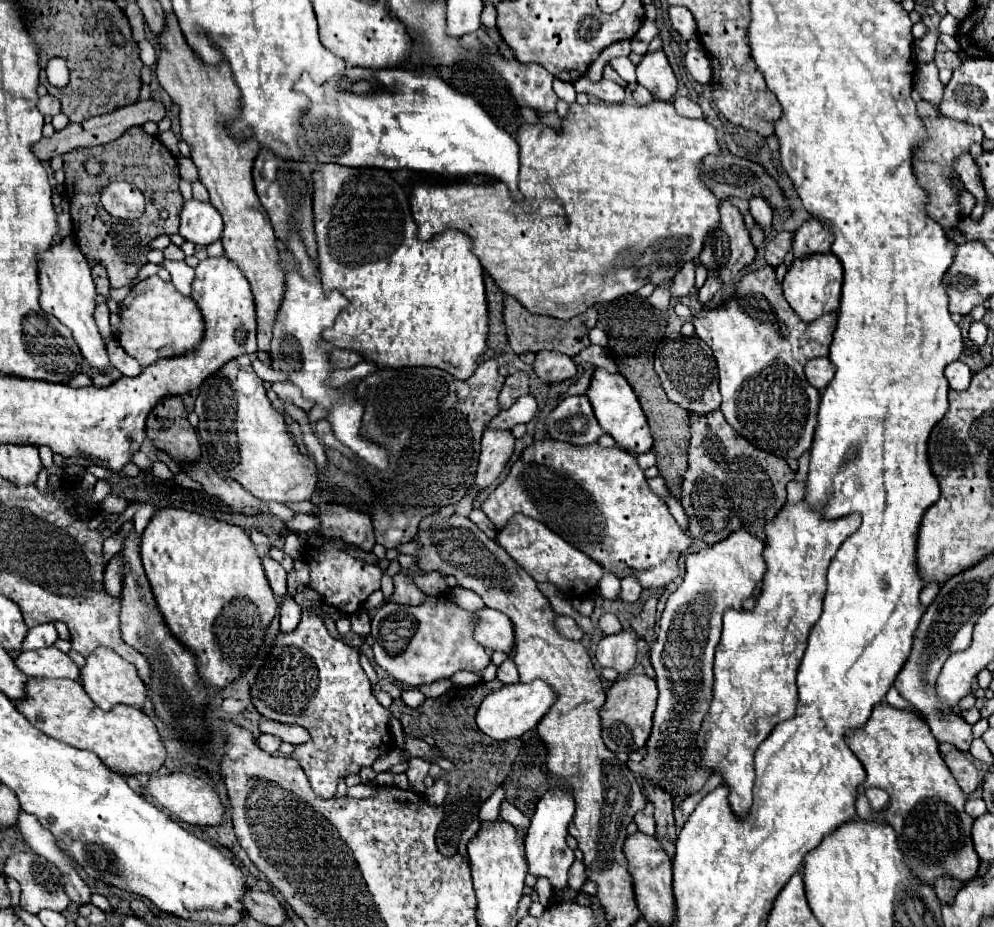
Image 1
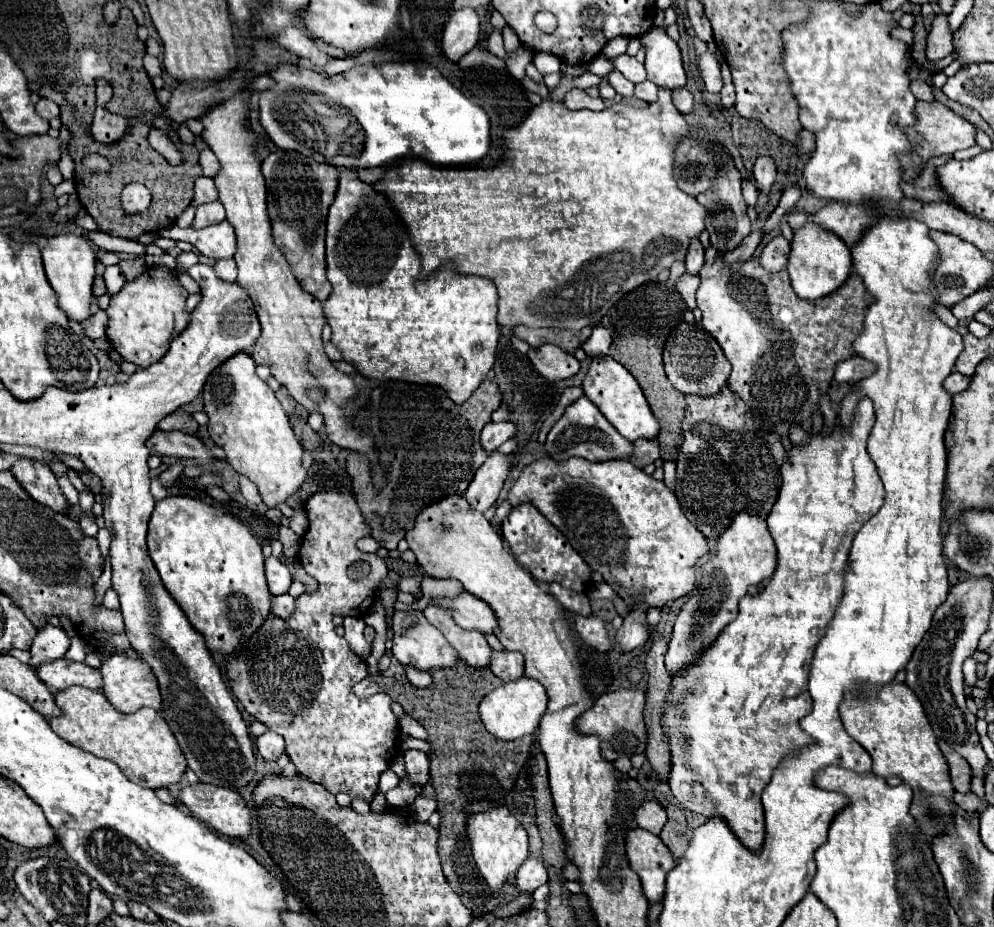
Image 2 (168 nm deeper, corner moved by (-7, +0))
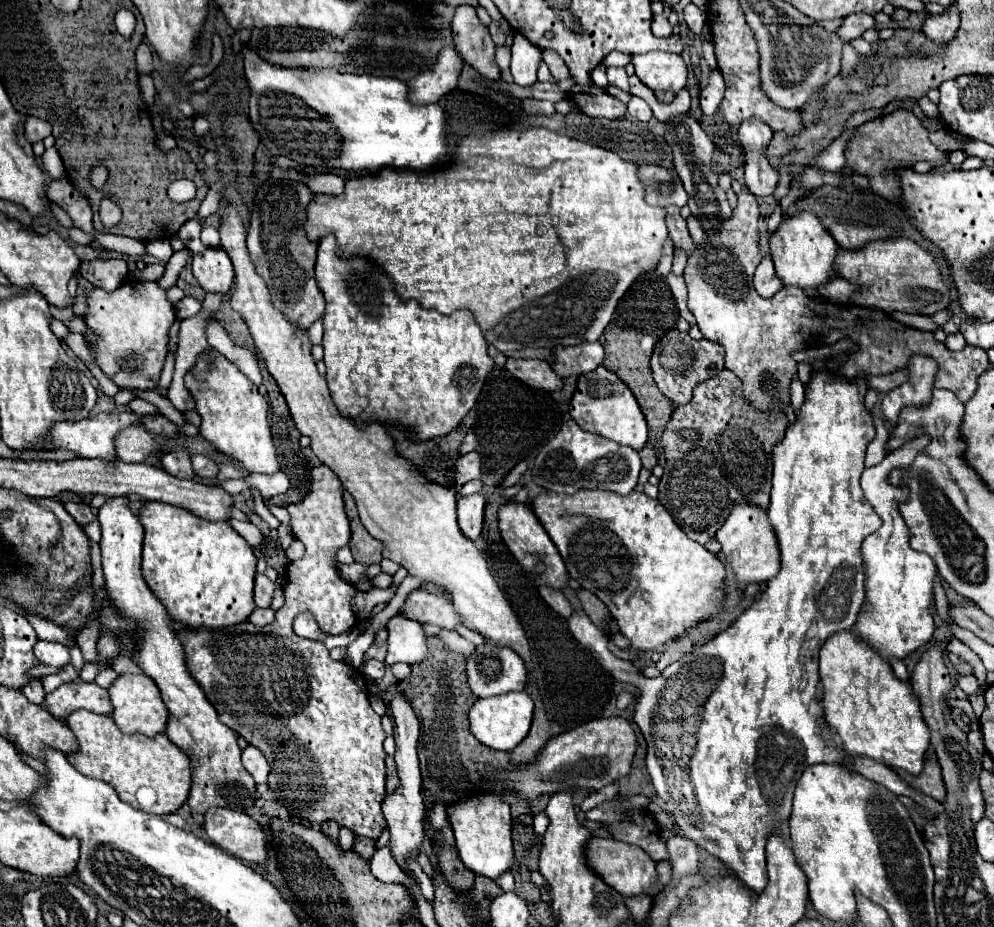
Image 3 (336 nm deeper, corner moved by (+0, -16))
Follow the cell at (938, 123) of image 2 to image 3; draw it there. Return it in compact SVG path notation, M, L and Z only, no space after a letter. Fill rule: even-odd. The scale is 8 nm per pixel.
M895 110L883 118L875 118L875 120L861 124L859 130L855 132L855 136L851 138L851 142L847 144L845 158L855 174L865 176L869 180L873 194L877 194L889 202L897 202L899 194L901 194L897 170L911 168L911 164L921 162L921 160L931 162L931 164L947 164L949 152L939 150L929 140L927 128L921 124L921 120L913 112ZM895 164L899 164L899 166L895 166Z

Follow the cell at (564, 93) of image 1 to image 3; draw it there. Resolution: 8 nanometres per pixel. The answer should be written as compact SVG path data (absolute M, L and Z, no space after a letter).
M515 34L511 46L511 74L519 86L533 86L537 82L537 68L541 64L541 50L525 36Z

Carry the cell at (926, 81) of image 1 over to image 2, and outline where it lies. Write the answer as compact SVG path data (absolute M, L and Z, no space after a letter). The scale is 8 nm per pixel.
M940 12L934 18L932 30L928 34L928 46L926 46L926 58L936 62L942 60L944 56L952 54L954 46L952 46L952 30L948 24L948 14Z

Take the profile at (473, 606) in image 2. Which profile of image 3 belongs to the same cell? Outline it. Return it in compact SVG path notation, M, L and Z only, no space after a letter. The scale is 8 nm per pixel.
M413 590L407 596L403 614L419 624L435 624L443 630L457 630L457 626L463 624L449 600L425 590Z

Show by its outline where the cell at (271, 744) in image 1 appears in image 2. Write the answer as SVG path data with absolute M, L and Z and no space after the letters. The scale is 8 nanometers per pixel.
M268 730L256 738L256 750L264 760L278 760L284 754L284 738Z

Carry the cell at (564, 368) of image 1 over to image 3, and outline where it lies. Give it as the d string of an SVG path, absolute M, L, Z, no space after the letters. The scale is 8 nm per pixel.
M509 358L505 368L519 378L521 382L525 382L527 386L535 388L535 390L545 390L545 392L553 392L563 388L563 378L555 374L555 370L551 368L549 362L545 360L515 360Z

